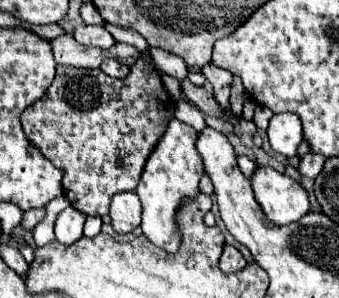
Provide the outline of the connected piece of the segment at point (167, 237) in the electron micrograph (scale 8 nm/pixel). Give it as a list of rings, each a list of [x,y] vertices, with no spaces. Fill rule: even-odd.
[[[176,119],[170,121],[166,133],[156,143],[154,151],[150,153],[140,183],[136,187],[136,195],[142,201],[142,231],[144,235],[164,251],[176,251],[180,245],[180,233],[176,229],[176,209],[184,197],[198,195],[198,181],[204,175],[202,159],[194,151],[196,131]]]

